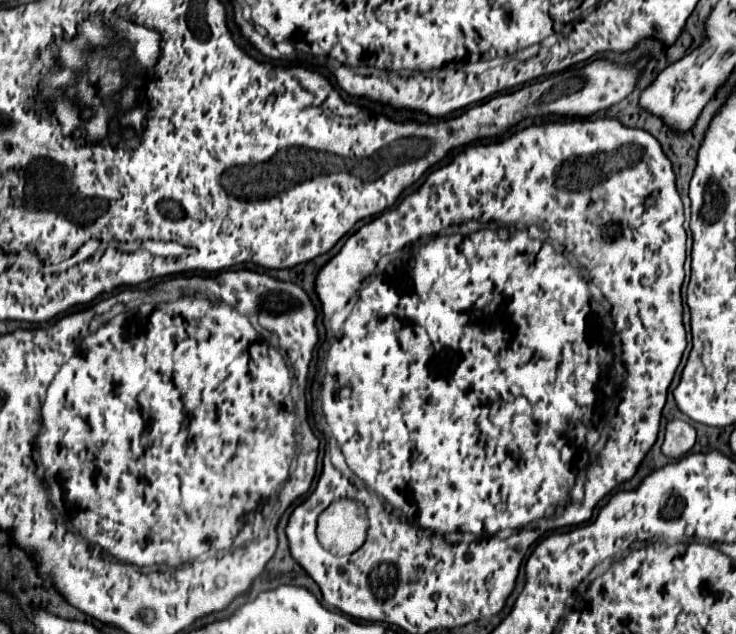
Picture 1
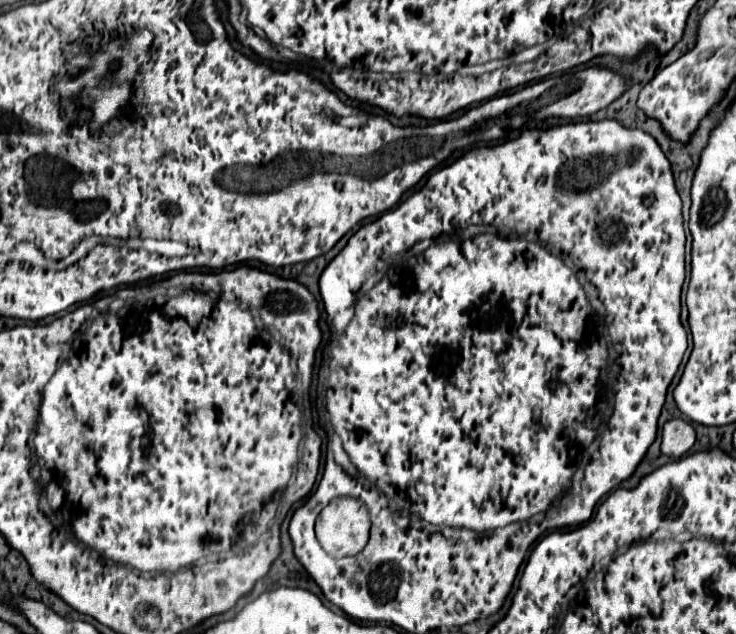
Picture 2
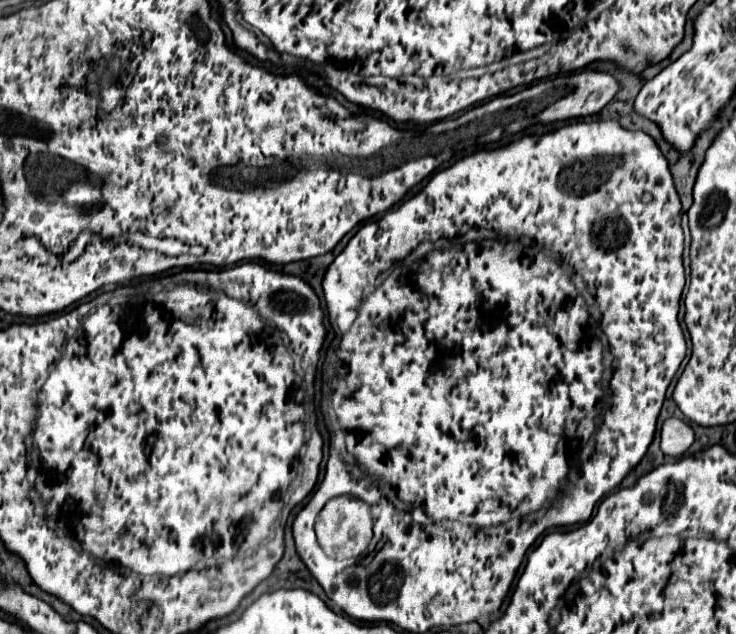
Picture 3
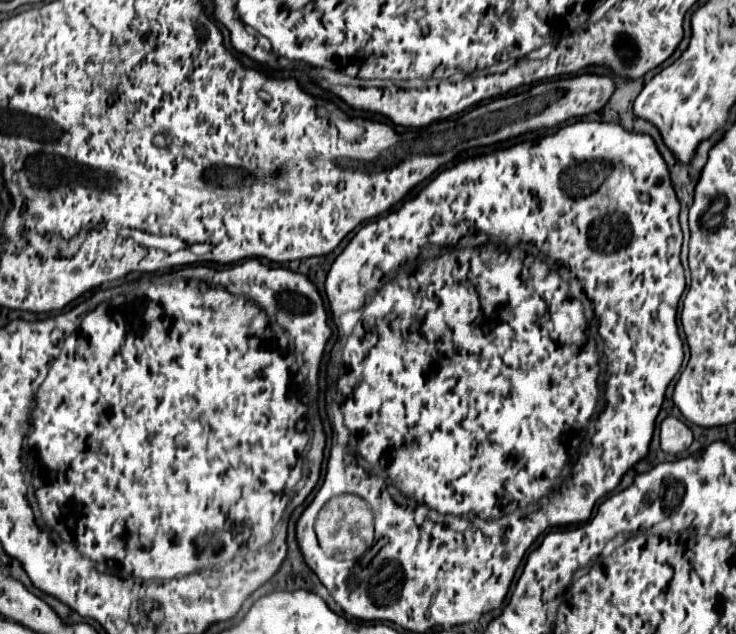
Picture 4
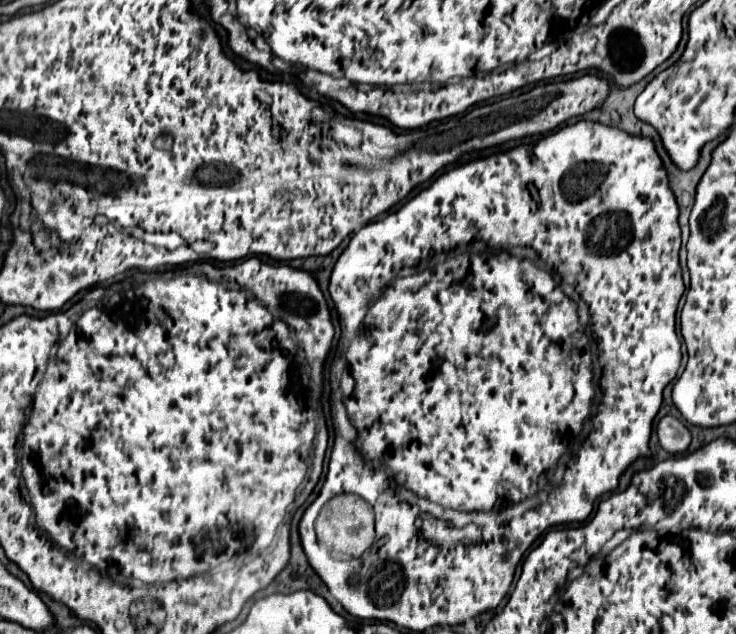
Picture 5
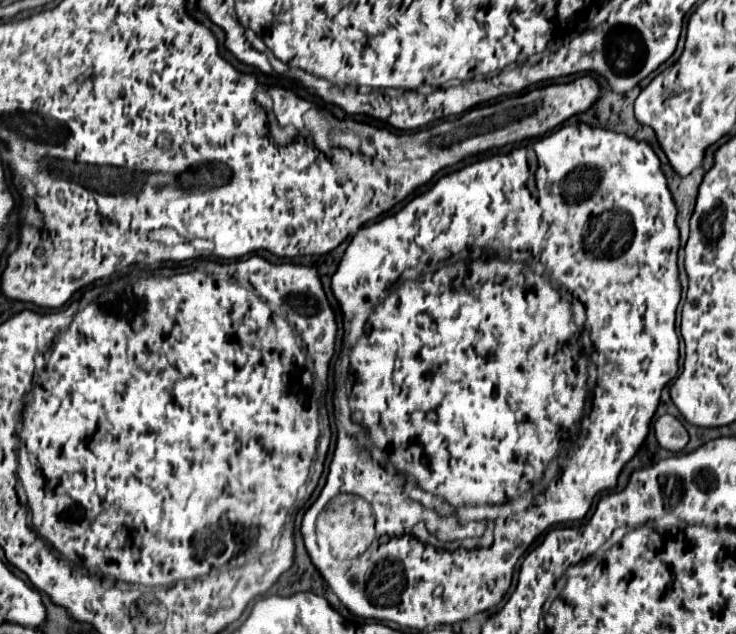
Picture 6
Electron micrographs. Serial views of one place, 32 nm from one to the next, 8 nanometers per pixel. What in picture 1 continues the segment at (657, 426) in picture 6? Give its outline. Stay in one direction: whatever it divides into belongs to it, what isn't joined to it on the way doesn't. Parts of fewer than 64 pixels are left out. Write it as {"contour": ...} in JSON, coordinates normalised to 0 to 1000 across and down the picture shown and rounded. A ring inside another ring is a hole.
{"contour":[[[913,662],[905,669],[899,713],[908,722],[921,726],[943,703],[943,697],[946,697],[946,678],[929,662]]]}

